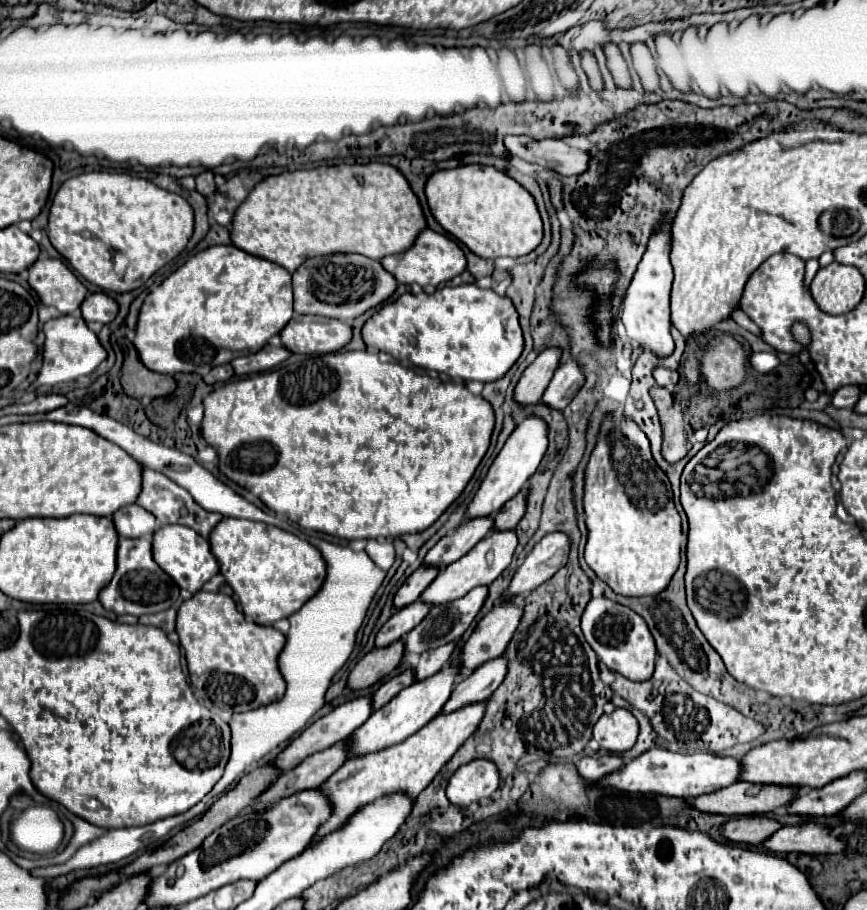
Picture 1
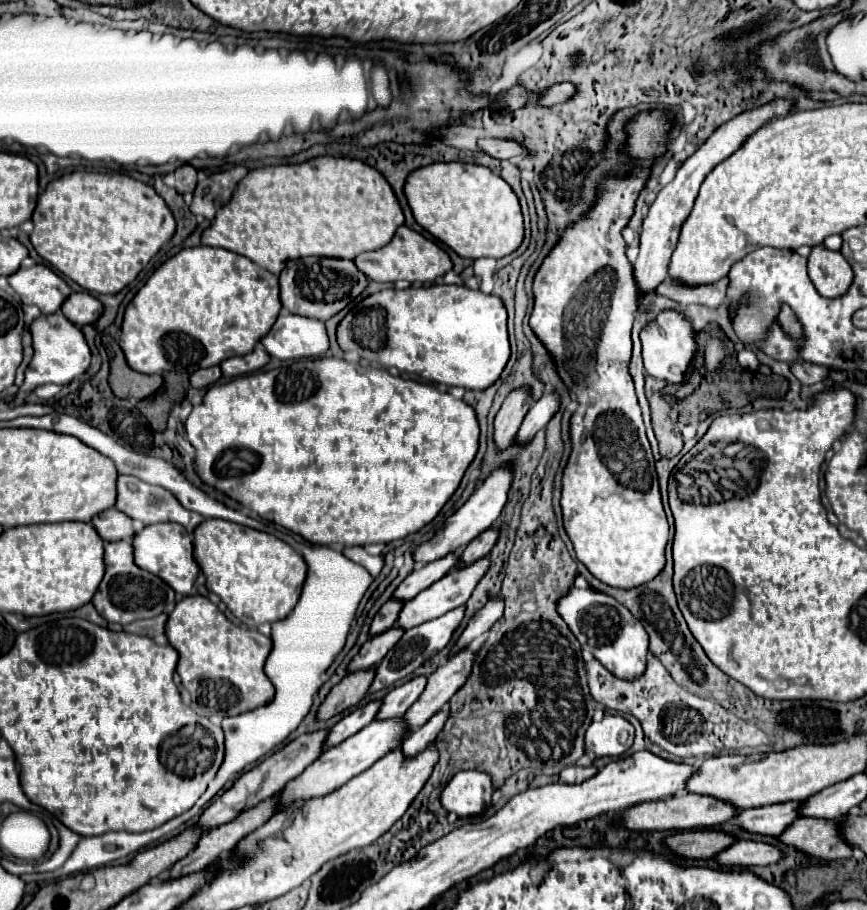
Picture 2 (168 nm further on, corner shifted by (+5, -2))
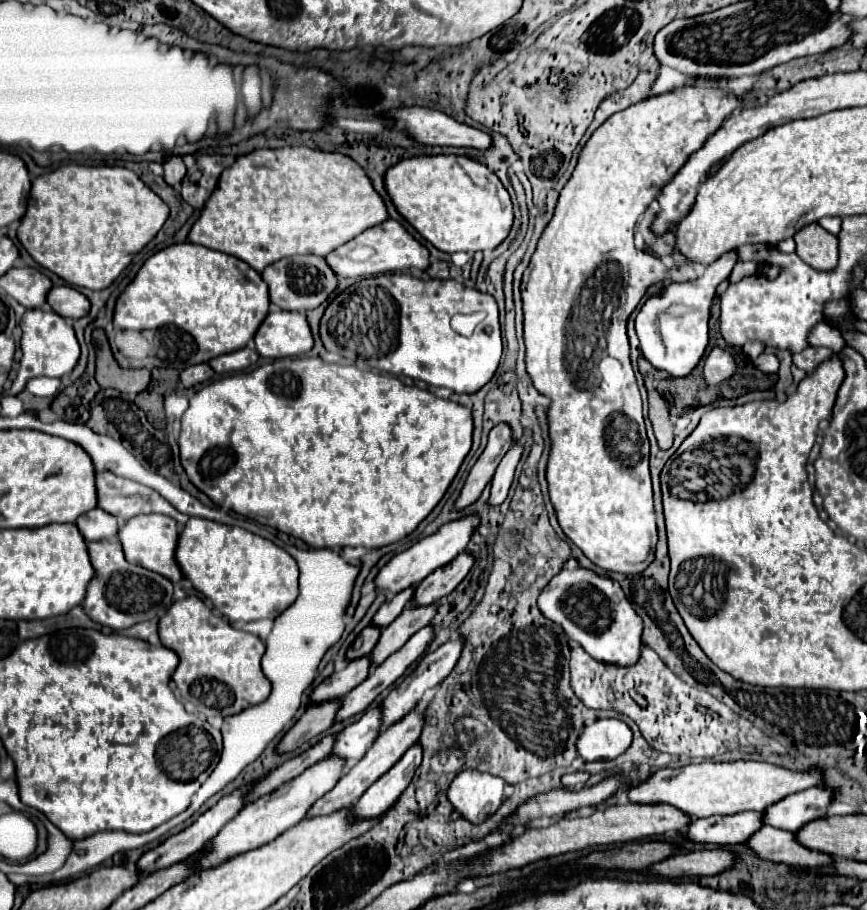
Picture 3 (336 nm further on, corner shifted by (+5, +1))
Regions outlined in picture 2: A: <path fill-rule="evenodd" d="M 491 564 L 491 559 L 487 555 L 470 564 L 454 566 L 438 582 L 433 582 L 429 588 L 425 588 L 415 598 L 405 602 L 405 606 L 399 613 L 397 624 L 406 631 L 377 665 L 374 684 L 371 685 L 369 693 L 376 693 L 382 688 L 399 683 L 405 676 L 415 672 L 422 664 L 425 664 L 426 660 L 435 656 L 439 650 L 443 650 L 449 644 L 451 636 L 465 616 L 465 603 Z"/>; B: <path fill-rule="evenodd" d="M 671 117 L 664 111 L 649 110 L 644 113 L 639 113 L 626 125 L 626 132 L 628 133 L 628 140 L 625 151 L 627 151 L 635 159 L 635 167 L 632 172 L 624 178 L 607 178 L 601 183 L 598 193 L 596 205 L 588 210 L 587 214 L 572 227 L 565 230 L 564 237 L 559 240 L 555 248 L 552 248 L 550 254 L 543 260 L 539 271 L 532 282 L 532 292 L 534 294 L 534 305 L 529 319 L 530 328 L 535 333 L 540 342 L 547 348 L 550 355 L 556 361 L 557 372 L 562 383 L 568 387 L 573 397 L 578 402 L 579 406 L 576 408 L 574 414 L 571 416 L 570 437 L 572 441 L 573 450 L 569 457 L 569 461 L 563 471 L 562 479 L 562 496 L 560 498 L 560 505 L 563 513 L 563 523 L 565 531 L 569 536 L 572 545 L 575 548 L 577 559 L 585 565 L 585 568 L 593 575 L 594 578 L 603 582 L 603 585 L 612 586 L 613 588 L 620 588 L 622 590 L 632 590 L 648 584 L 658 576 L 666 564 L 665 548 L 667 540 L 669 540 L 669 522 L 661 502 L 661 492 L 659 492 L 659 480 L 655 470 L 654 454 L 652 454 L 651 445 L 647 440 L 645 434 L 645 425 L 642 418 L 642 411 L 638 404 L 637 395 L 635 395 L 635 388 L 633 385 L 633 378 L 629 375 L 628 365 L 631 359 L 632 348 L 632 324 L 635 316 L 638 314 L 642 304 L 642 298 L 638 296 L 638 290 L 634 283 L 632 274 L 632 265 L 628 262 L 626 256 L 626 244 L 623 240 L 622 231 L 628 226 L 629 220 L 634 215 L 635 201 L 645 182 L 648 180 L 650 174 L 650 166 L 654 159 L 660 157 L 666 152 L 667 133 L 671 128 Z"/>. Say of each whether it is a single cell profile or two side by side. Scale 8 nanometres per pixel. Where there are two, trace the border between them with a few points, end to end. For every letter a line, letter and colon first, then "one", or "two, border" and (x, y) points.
A: two, border (464, 605), (453, 607), (437, 617), (410, 627), (406, 631)
B: one

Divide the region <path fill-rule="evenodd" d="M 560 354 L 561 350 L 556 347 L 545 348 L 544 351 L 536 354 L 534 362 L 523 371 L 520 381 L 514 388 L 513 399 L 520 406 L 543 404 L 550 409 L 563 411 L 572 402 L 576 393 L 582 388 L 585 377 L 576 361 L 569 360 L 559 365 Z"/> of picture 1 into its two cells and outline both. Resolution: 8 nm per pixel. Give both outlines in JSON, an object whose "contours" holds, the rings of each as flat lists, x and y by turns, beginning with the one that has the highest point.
{"contours":[[[545,348,537,353,534,362,524,370,520,381,514,388,513,399,520,406,540,404,542,395,552,381,555,370,559,368,561,350]],[[569,360,559,365,542,395,540,404,556,411,563,411,575,398,584,381,584,374,576,361]]]}

